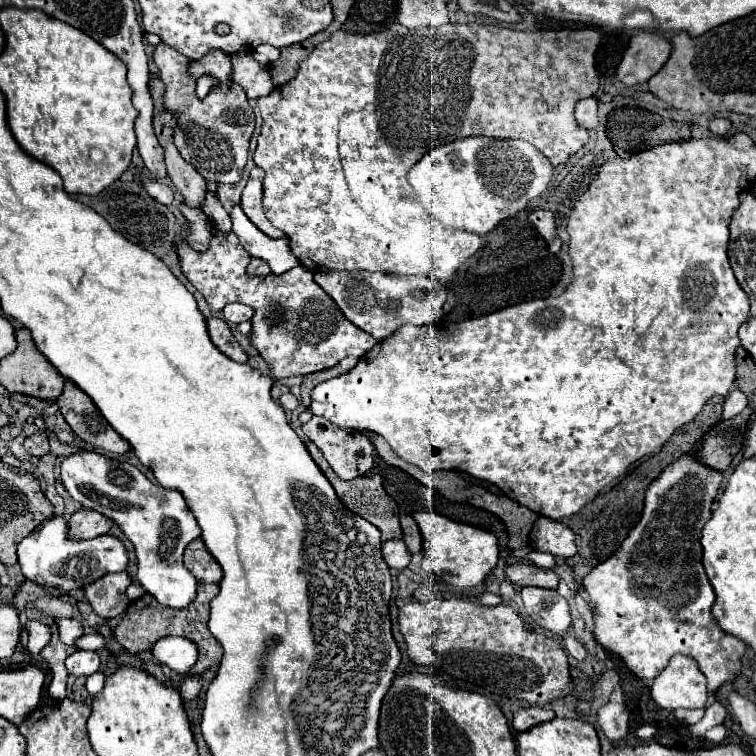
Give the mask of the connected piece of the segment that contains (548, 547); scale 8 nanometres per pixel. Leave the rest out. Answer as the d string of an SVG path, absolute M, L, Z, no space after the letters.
M540 517L532 529L532 547L538 551L548 551L562 559L576 555L574 533L560 521Z

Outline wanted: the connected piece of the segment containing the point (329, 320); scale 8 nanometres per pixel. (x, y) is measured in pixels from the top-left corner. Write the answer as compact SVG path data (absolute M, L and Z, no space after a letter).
M190 221L182 225L182 235L176 243L182 273L204 295L212 311L218 311L232 301L246 303L254 309L250 335L252 345L270 365L274 379L308 375L314 371L334 367L346 355L362 357L378 343L370 333L362 331L360 327L354 327L352 321L346 321L344 313L338 309L334 299L314 283L312 271L304 265L298 265L282 275L270 273L266 277L250 277L246 273L250 255L240 245L234 231L222 233L212 227L208 251L194 251L186 241L188 235Z

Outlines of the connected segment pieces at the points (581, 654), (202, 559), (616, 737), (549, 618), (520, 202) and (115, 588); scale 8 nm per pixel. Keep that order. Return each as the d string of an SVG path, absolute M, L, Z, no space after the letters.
M566 637L564 647L566 647L566 651L568 651L576 661L582 661L582 659L586 657L586 651L584 651L582 643L578 643L574 637Z
M194 539L190 541L190 545L184 551L184 565L186 569L204 583L220 583L222 579L222 569L216 563L216 559L208 553L208 549L204 547L202 539Z
M608 702L598 711L598 725L608 741L620 741L629 731L630 709L625 704Z
M522 587L522 601L526 613L544 629L564 633L570 625L568 601L556 589Z
M468 137L426 153L408 173L424 209L448 227L476 235L490 233L502 219L516 215L538 197L552 179L554 165L522 139Z
M128 571L108 573L86 587L86 597L100 617L112 619L126 611L130 603L130 599L126 597L126 587L130 583L132 577Z

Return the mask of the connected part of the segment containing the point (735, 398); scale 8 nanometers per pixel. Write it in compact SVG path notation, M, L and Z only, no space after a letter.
M736 387L726 399L724 399L724 405L722 405L722 413L720 413L720 419L718 419L718 423L722 423L722 421L726 421L726 419L732 419L732 417L736 417L738 413L742 413L744 409L746 409L746 395Z

